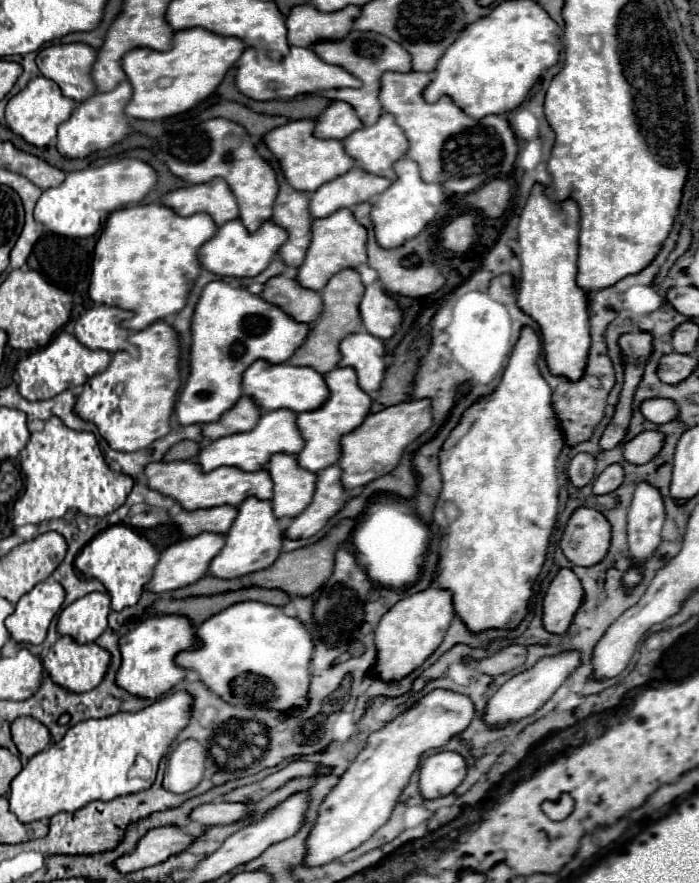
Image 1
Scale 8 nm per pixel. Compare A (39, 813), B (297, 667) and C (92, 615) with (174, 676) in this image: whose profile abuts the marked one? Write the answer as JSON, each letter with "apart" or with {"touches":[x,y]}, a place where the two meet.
{"A":{"touches":[164,694]},"B":{"touches":[186,650]},"C":"apart"}

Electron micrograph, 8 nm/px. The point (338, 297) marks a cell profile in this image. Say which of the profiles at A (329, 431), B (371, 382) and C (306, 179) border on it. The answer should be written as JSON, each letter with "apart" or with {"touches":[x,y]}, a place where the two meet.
{"A":{"touches":[330,370]},"B":{"touches":[340,342]},"C":"apart"}

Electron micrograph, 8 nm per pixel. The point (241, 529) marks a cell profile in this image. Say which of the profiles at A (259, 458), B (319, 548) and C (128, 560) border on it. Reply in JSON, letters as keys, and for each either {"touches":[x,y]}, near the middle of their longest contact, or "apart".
{"A":"apart","B":{"touches":[247,573]},"C":"apart"}

